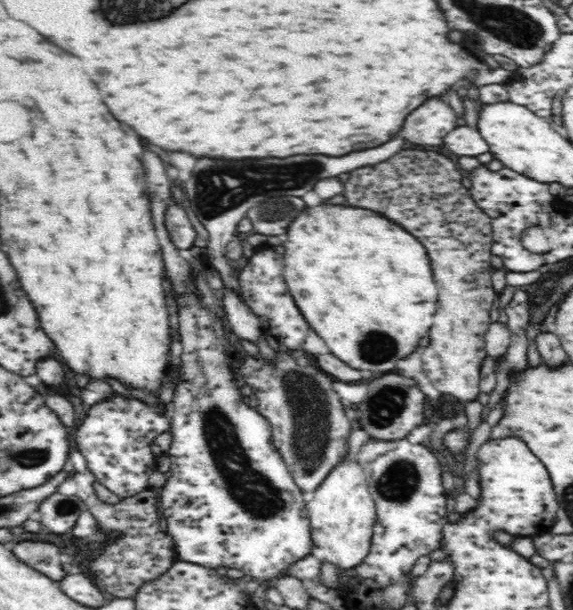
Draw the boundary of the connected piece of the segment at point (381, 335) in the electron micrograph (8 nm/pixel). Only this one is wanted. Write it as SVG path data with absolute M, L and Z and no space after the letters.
M323 204L305 208L289 226L283 258L283 279L301 314L325 340L329 350L355 370L395 372L396 361L413 354L421 338L433 326L437 288L427 252L417 237L391 219L351 206Z

